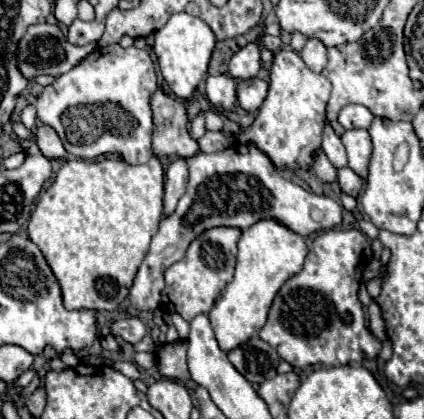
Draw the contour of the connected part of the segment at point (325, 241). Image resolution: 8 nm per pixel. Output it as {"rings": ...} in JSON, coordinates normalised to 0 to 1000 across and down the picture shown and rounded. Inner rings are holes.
{"rings":[[[778,547],[755,556],[731,585],[712,647],[689,656],[660,685],[646,728],[637,733],[632,766],[613,785],[613,809],[637,819],[656,838],[656,847],[693,881],[750,871],[759,866],[759,852],[769,876],[792,866],[816,871],[821,862],[854,866],[858,852],[892,852],[896,814],[877,795],[868,795],[858,742],[844,718],[849,666],[858,637],[873,623],[873,575],[854,551]]]}

